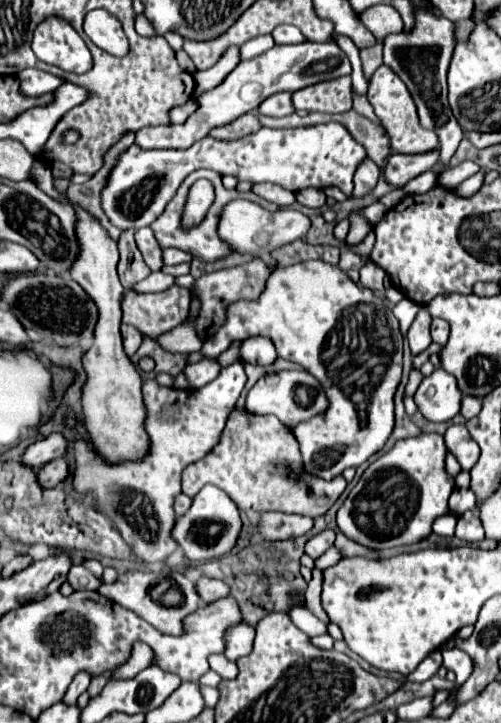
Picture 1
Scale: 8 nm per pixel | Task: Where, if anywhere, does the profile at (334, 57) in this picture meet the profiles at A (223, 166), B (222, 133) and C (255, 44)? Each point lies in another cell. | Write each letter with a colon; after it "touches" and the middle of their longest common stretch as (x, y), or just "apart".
A: touches (170, 148)
B: touches (231, 121)
C: touches (258, 55)

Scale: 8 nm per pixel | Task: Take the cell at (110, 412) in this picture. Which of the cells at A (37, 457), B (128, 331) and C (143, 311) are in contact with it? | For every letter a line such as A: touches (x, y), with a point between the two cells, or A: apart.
A: apart
B: touches (122, 342)
C: touches (121, 307)

